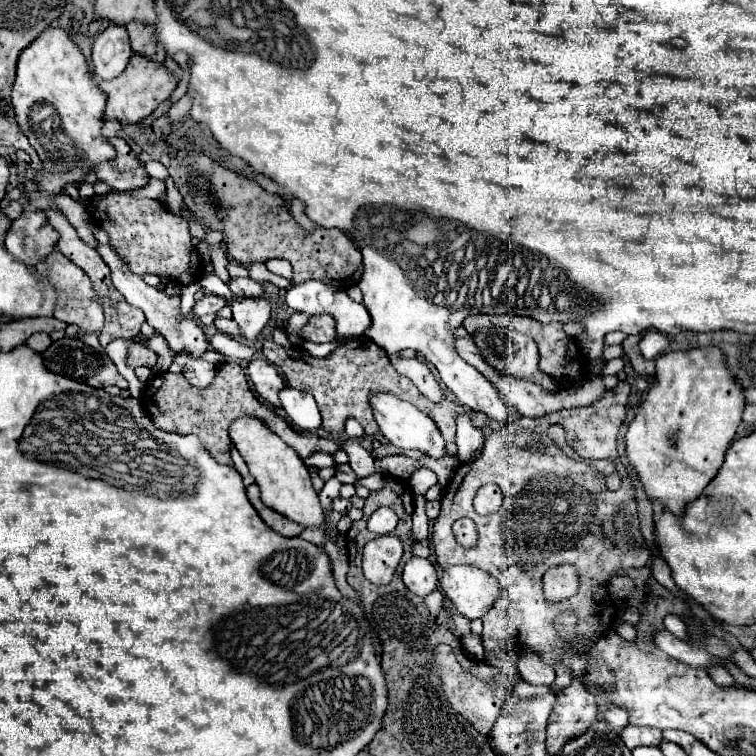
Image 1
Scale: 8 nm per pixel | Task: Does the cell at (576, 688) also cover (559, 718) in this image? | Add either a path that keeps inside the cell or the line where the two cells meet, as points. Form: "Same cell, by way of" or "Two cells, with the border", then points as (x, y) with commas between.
Same cell, by way of (575, 708)

